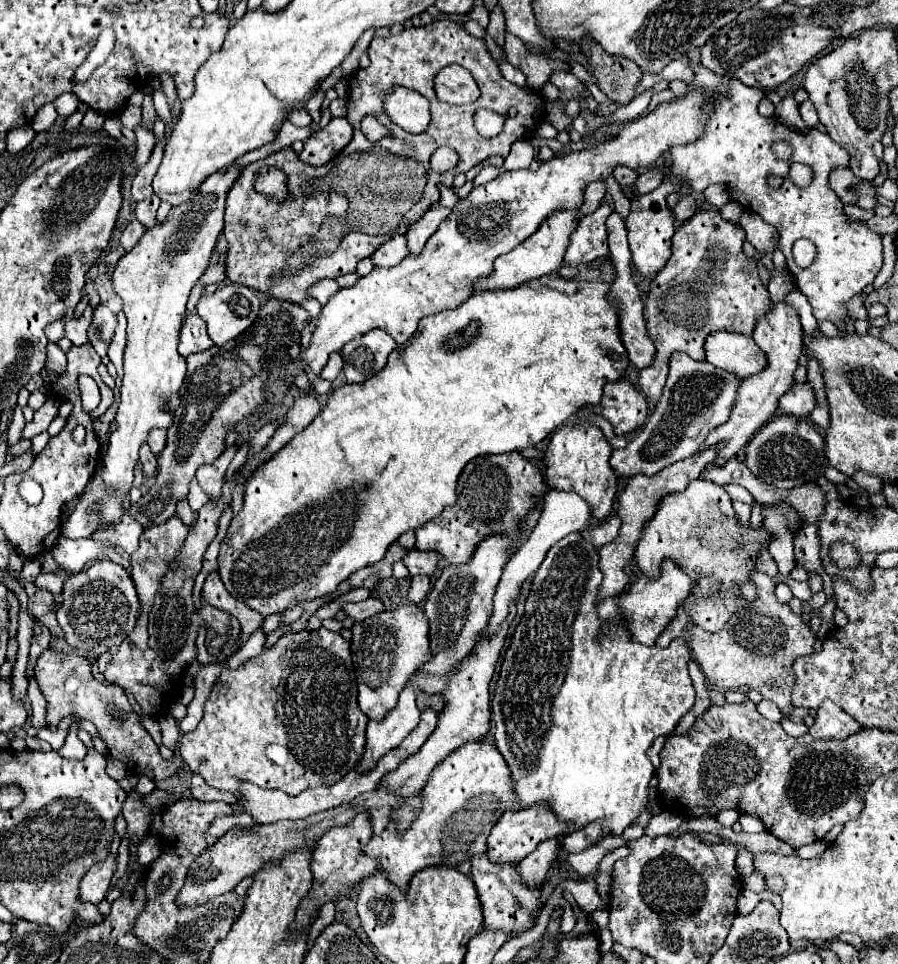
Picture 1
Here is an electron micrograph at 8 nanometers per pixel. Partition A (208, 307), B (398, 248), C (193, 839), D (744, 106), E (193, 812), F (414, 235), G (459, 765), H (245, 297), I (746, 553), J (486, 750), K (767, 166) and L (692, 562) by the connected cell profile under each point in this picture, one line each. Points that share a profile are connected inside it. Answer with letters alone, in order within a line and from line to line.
A H
B
C E
D K
F
G J
I L

